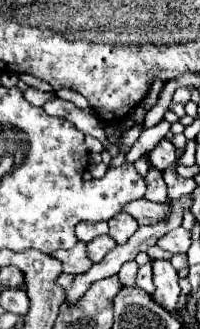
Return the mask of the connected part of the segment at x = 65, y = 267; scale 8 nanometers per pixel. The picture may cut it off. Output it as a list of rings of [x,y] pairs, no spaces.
[[[78,241],[72,249],[68,251],[54,251],[52,257],[60,259],[62,261],[62,271],[64,273],[72,273],[72,275],[78,275],[78,273],[84,273],[86,269],[92,267],[92,261],[88,257],[88,251],[86,251],[86,243],[84,241]]]

